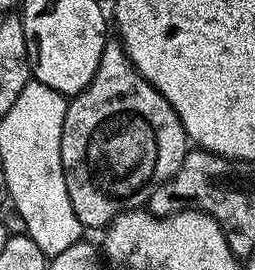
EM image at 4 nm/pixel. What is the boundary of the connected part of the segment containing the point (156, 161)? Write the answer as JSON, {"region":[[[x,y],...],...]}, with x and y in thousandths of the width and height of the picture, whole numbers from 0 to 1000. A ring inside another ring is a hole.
{"region":[[[416,144],[373,289],[357,289],[349,315],[267,374],[263,422],[247,437],[247,630],[278,763],[322,848],[408,852],[467,789],[580,759],[584,722],[694,641],[729,559],[725,470],[710,463],[710,441],[686,422],[663,370],[639,363],[639,348],[624,348],[624,333],[608,333],[608,319],[592,319],[561,274],[545,274],[533,244],[506,226],[471,144]]]}

